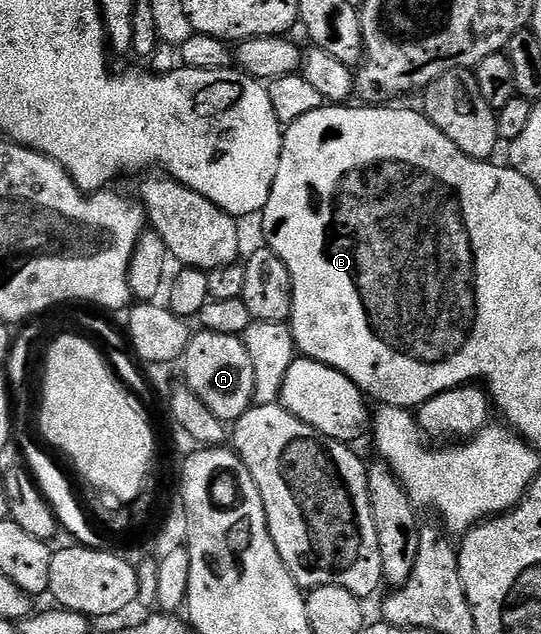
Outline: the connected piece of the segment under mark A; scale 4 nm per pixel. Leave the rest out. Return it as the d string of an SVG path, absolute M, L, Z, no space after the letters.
M199 330L191 334L186 354L181 357L180 367L186 374L185 386L216 413L223 421L238 419L245 411L255 406L254 390L256 389L255 370L248 349L243 340L236 335L212 333Z

